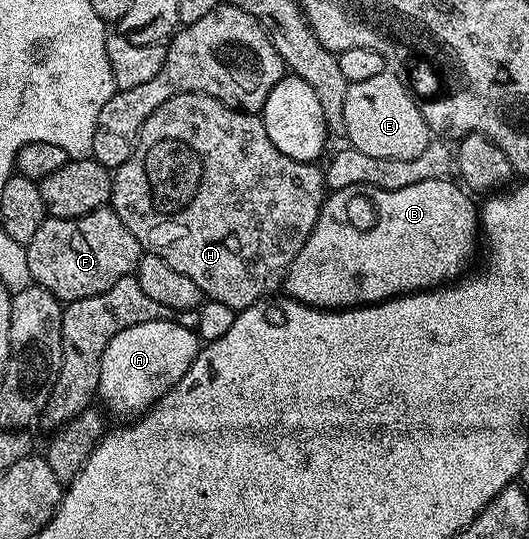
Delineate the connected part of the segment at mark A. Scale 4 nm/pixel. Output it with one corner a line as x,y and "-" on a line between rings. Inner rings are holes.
150,321
125,327
105,347
101,355
98,396
108,410
120,413
123,419
142,415
160,401
189,371
197,359
201,342
196,330
181,327
176,321

